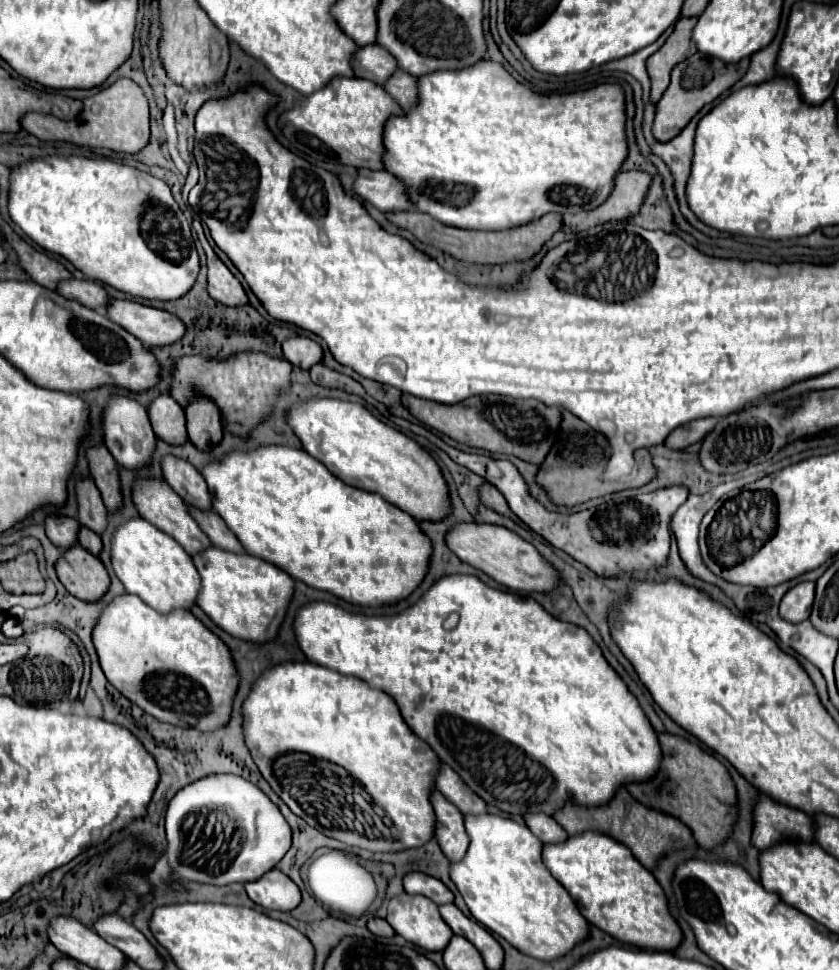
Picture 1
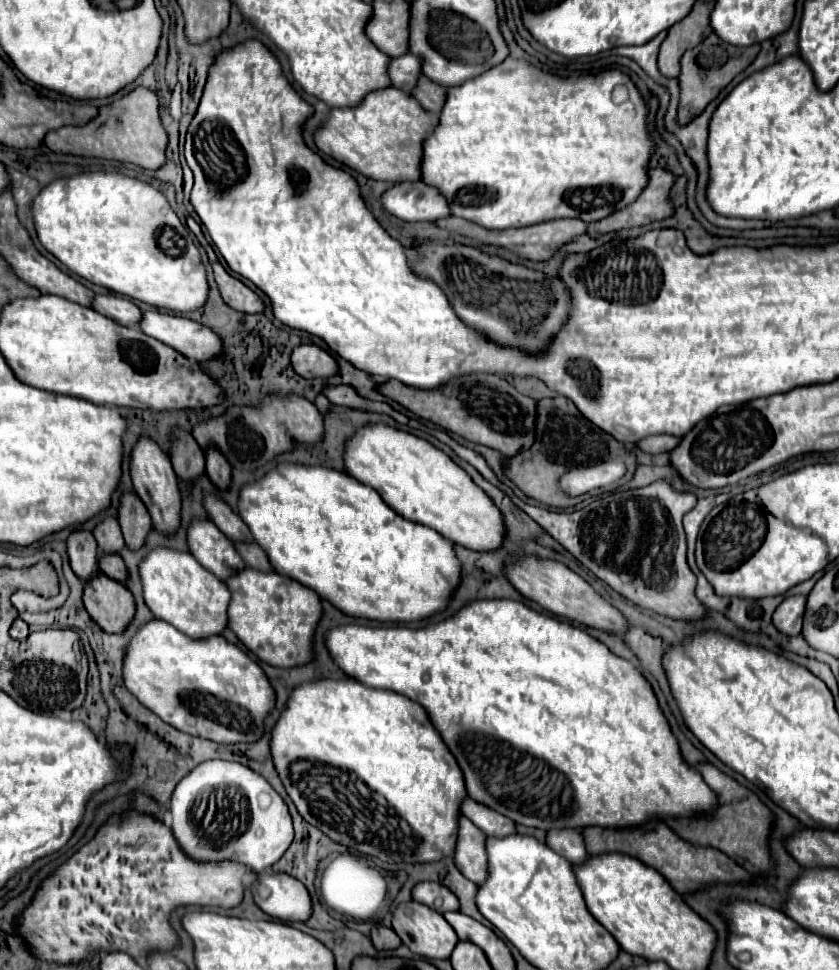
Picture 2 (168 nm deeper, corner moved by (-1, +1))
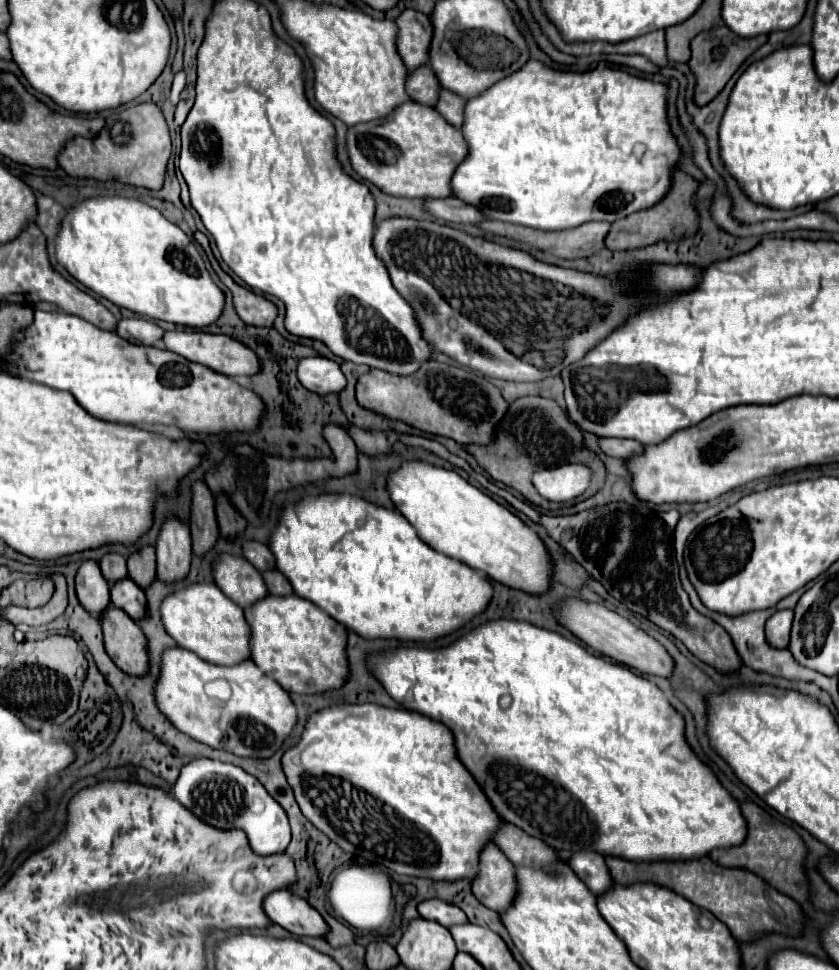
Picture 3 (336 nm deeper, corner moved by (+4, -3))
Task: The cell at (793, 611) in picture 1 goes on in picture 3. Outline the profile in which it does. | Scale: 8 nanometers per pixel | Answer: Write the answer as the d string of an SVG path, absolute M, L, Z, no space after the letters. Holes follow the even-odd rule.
M777 610L765 624L765 636L775 648L787 648L793 624L793 610Z

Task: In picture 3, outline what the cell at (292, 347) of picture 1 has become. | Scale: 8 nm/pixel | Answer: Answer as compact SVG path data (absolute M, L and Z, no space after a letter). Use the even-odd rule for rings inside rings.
M323 356L301 358L297 366L297 378L303 386L307 386L315 394L341 392L347 384L339 364Z

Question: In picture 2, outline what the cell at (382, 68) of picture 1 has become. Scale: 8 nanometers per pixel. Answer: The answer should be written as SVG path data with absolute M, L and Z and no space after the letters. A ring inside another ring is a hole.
M404 54L394 58L388 66L388 74L392 78L392 86L404 92L412 92L414 84L418 84L418 76L422 74L422 64L414 54Z

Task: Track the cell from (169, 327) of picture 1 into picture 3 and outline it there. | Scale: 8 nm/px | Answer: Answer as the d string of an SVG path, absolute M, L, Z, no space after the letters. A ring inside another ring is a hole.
M173 330L173 332L165 332L161 342L165 344L167 350L171 350L191 362L203 364L225 376L243 376L245 374L245 378L249 378L259 370L259 360L253 354L253 350L223 334L207 334L201 330Z

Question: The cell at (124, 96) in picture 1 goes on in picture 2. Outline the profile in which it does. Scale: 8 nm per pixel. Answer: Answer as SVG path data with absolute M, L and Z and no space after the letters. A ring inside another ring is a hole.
M136 88L122 100L116 100L108 106L100 108L100 116L88 122L82 128L76 126L62 126L60 130L46 134L46 146L58 154L74 154L74 156L94 156L94 158L106 158L106 160L118 160L118 162L130 162L146 170L158 170L166 162L166 146L168 146L168 134L162 126L160 112L158 112L158 96L148 88Z

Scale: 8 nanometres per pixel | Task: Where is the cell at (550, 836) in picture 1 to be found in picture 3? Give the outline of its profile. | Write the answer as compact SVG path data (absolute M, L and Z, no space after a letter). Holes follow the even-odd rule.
M577 852L569 858L569 868L587 884L593 894L609 890L611 876L605 866L605 858L597 852Z

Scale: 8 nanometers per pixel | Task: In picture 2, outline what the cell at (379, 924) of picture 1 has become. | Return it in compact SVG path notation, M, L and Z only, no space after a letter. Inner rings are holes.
M382 926L372 928L370 938L372 938L372 944L376 950L396 950L402 944L398 934L394 934L390 928L382 928Z

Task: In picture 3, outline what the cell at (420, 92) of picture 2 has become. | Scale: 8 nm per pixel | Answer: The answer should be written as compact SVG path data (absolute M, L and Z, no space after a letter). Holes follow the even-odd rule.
M439 90L439 98L435 104L435 110L455 128L461 126L461 108L465 106L465 100L449 90Z

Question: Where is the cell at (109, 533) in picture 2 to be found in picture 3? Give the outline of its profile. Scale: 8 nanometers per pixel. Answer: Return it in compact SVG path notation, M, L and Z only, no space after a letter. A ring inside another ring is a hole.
M107 552L101 562L99 568L105 576L105 580L109 584L113 584L113 580L121 580L127 576L127 566L125 566L125 558L119 552Z

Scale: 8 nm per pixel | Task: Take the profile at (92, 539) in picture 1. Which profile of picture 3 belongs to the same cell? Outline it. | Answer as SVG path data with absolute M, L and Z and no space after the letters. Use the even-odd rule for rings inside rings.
M131 578L117 580L111 586L111 602L117 608L127 610L133 620L145 618L145 592Z

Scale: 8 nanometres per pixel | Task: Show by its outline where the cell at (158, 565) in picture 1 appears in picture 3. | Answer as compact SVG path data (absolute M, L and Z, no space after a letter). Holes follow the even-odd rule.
M191 584L183 586L169 596L161 600L159 606L161 620L165 626L165 632L183 648L195 652L199 658L211 664L237 664L241 660L249 658L249 626L245 624L243 608L237 606L233 600L229 600L215 584Z

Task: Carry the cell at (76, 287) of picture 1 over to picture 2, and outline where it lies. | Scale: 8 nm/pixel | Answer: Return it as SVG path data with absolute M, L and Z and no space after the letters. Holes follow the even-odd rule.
M114 294L96 296L92 304L94 304L96 312L114 320L116 324L126 324L130 328L140 326L140 320L142 320L140 308L122 296L114 296Z

